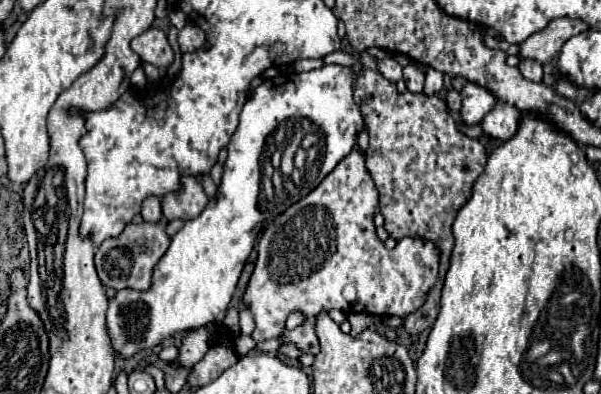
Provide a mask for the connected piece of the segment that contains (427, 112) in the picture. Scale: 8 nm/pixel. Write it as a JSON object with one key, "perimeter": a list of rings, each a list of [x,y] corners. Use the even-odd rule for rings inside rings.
{"perimeter":[[[362,70],[358,74],[354,98],[362,106],[370,136],[366,168],[380,192],[380,212],[386,220],[386,230],[394,240],[404,236],[422,236],[440,248],[440,274],[436,286],[430,290],[426,304],[404,318],[404,328],[410,334],[418,334],[430,328],[438,316],[440,292],[454,248],[452,224],[458,210],[470,200],[474,182],[484,172],[486,150],[480,140],[468,138],[454,128],[456,122],[448,114],[444,100],[412,92],[400,94],[396,84],[376,70]],[[366,88],[370,90],[368,98]]]}

